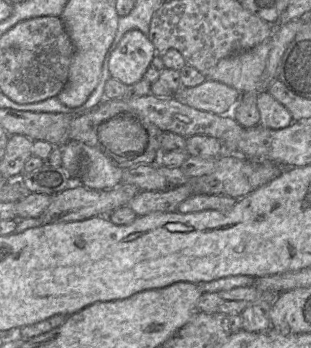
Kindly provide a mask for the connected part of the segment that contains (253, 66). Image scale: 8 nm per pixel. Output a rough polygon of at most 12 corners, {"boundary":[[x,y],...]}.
{"boundary":[[269,40],[221,59],[207,79],[255,91]]}

